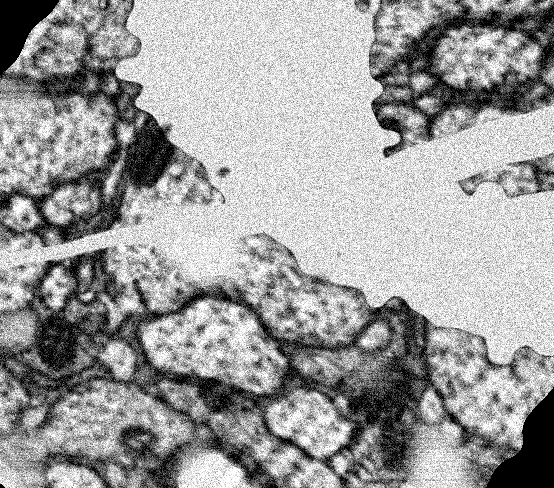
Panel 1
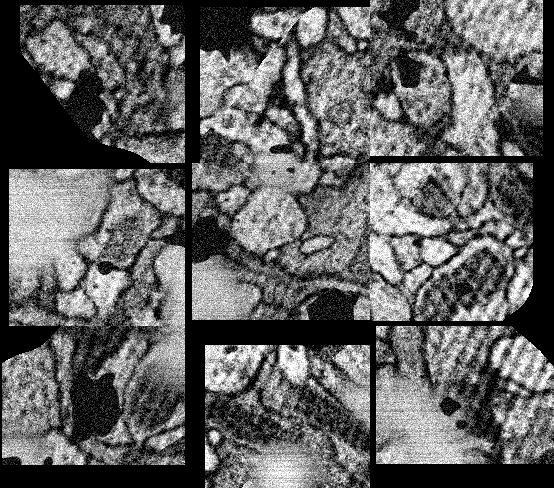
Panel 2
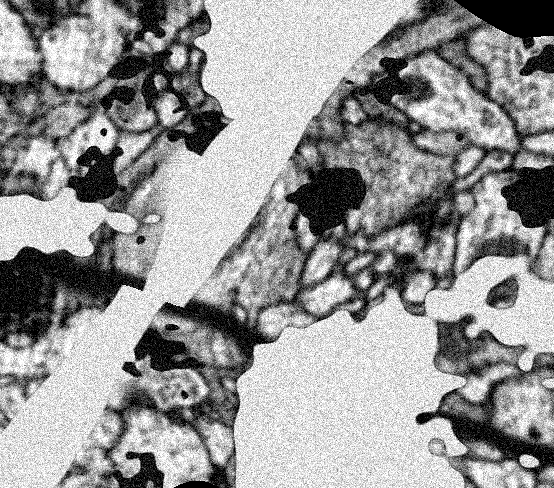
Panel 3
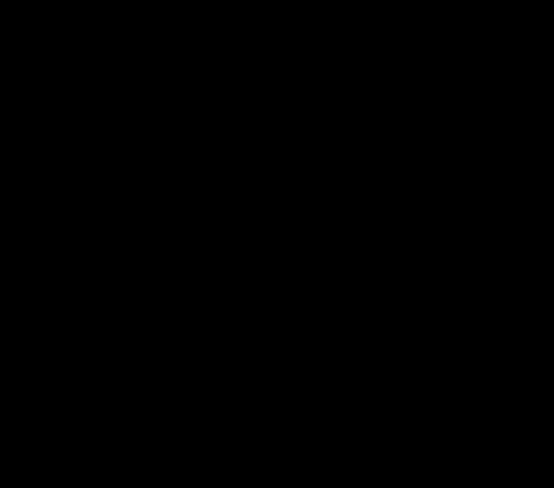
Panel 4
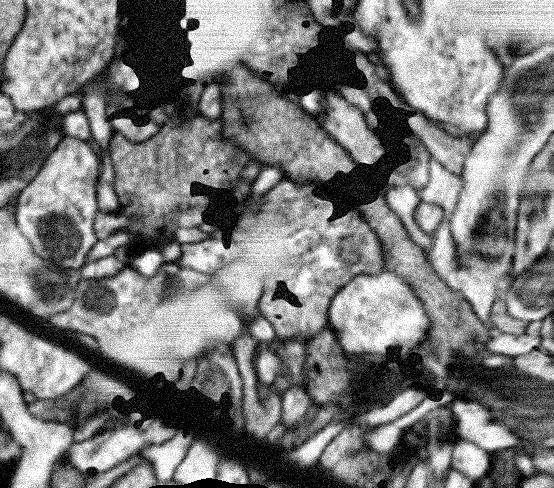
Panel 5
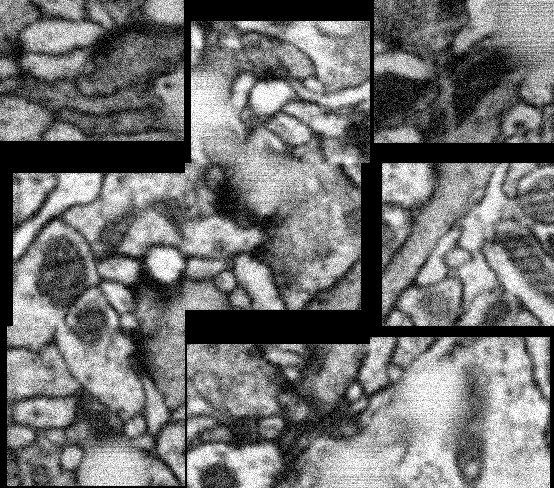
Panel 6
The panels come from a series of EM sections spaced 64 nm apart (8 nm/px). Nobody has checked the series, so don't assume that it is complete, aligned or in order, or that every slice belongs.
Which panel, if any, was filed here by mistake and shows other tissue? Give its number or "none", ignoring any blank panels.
1

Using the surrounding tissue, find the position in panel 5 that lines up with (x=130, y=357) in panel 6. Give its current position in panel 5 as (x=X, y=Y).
(x=92, y=197)

